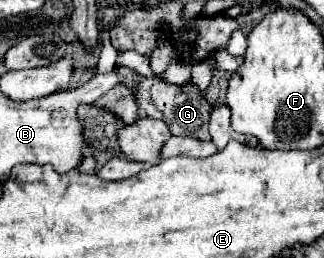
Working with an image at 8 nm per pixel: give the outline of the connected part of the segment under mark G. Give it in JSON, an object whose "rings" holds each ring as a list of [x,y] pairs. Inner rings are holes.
{"rings":[[[134,75],[138,77],[136,81],[136,103],[142,109],[144,115],[152,117],[152,119],[162,119],[166,121],[166,125],[170,127],[172,135],[186,135],[186,137],[196,137],[200,141],[210,141],[210,133],[208,133],[208,123],[210,123],[210,113],[212,113],[212,105],[200,97],[200,91],[196,85],[192,83],[184,83],[184,85],[172,85],[166,83],[158,77],[142,77],[142,75]]]}

